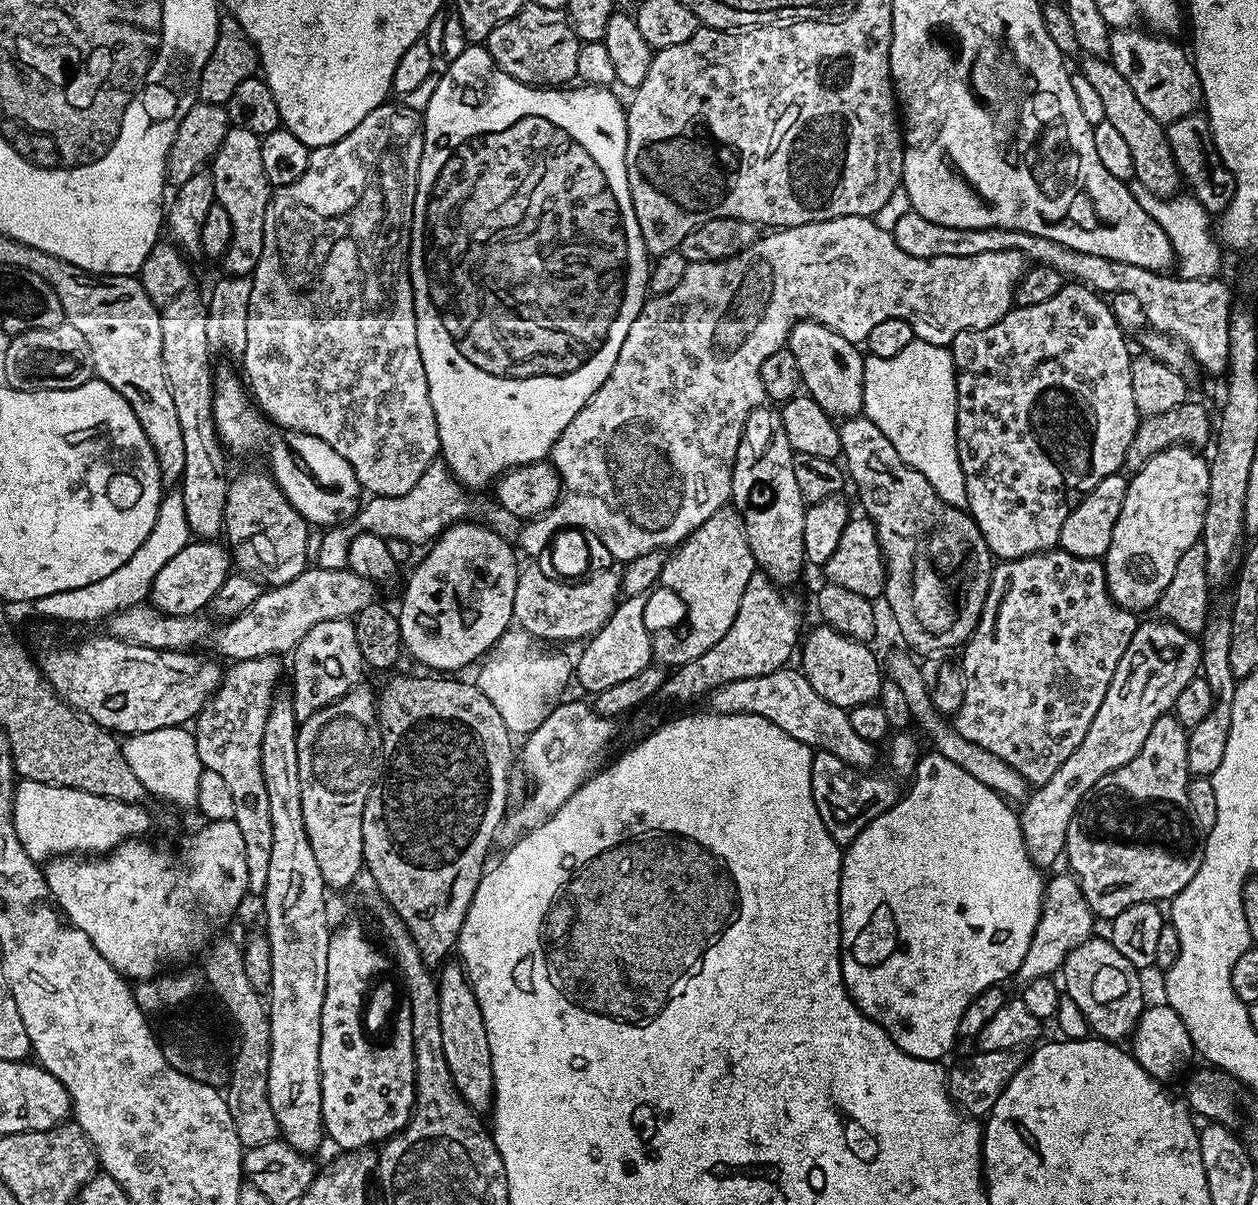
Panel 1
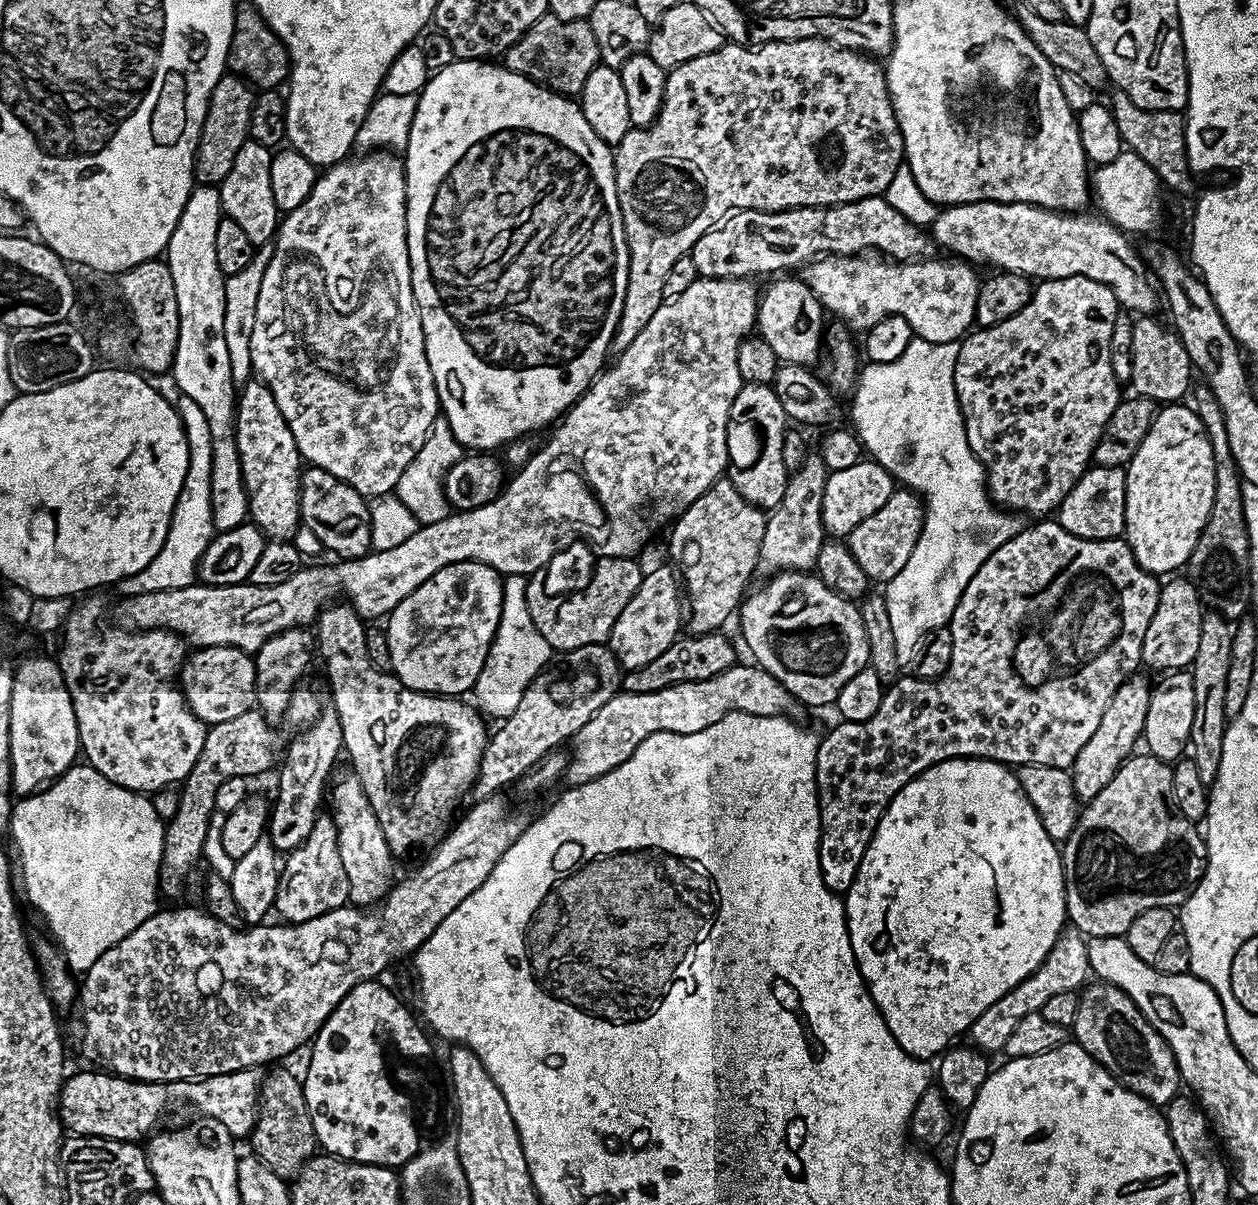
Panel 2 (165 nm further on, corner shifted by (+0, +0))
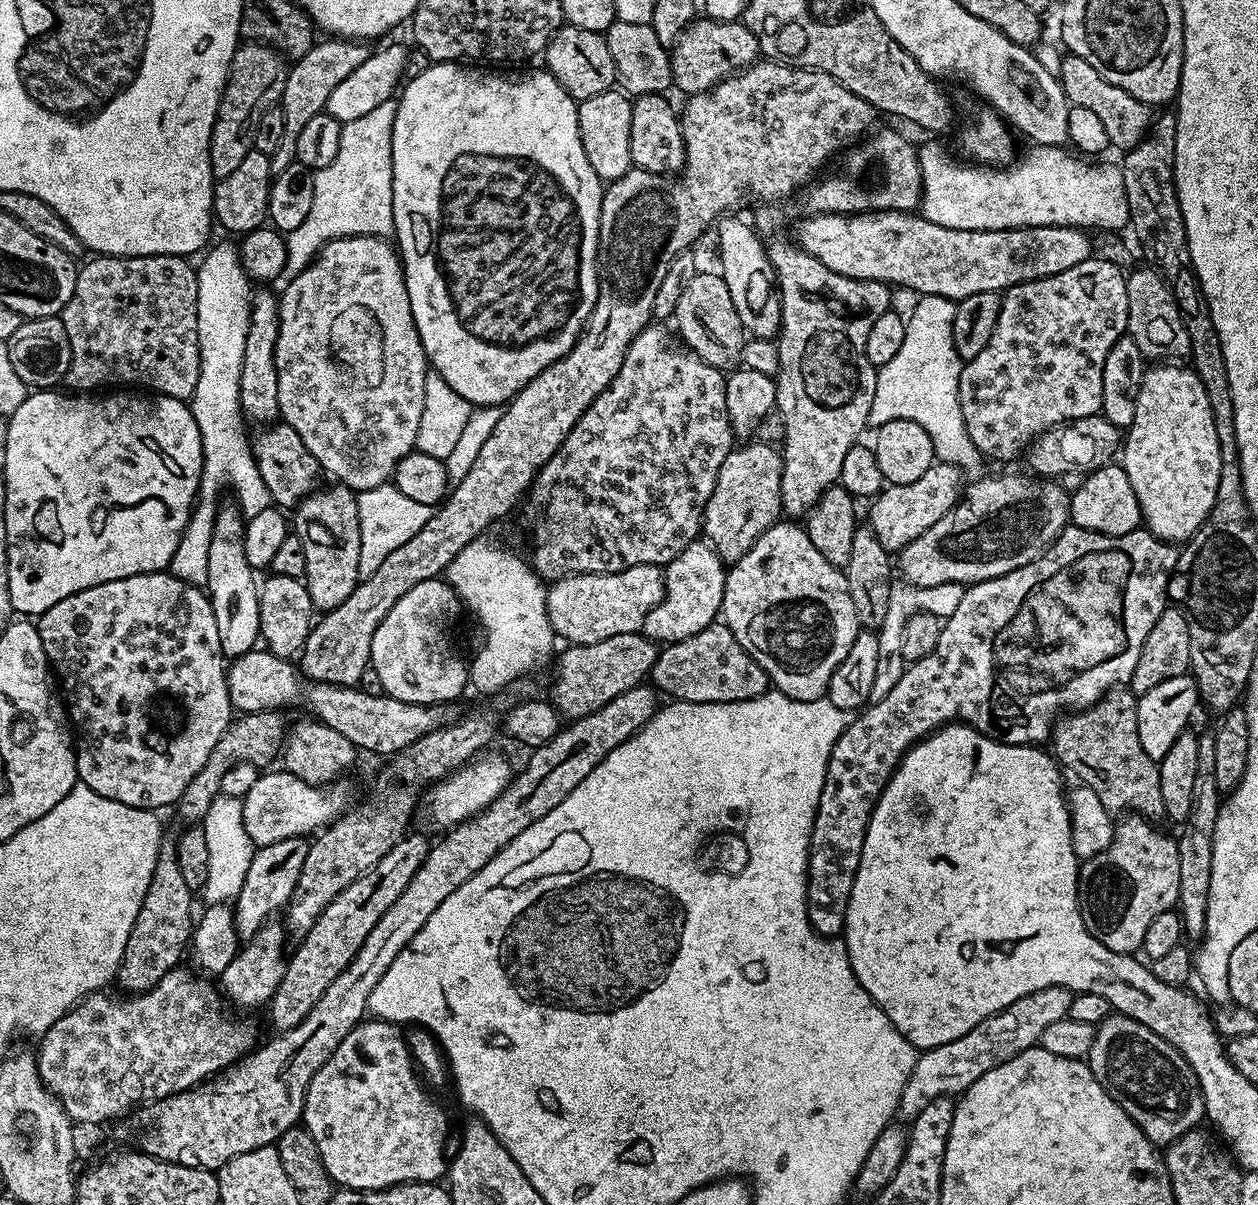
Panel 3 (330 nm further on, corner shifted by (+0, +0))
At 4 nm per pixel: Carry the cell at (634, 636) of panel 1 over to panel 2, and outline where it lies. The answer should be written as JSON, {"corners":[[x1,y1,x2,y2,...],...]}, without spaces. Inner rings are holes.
{"corners":[[671,567,668,568,652,568,649,572,647,569,641,575,634,598,626,602,626,610,622,610,622,614,618,614,618,622,614,622,614,630,606,643,615,654,621,669,646,666,646,662,658,658,658,654,662,654,662,650,666,650,681,635,682,584,677,573]]}

